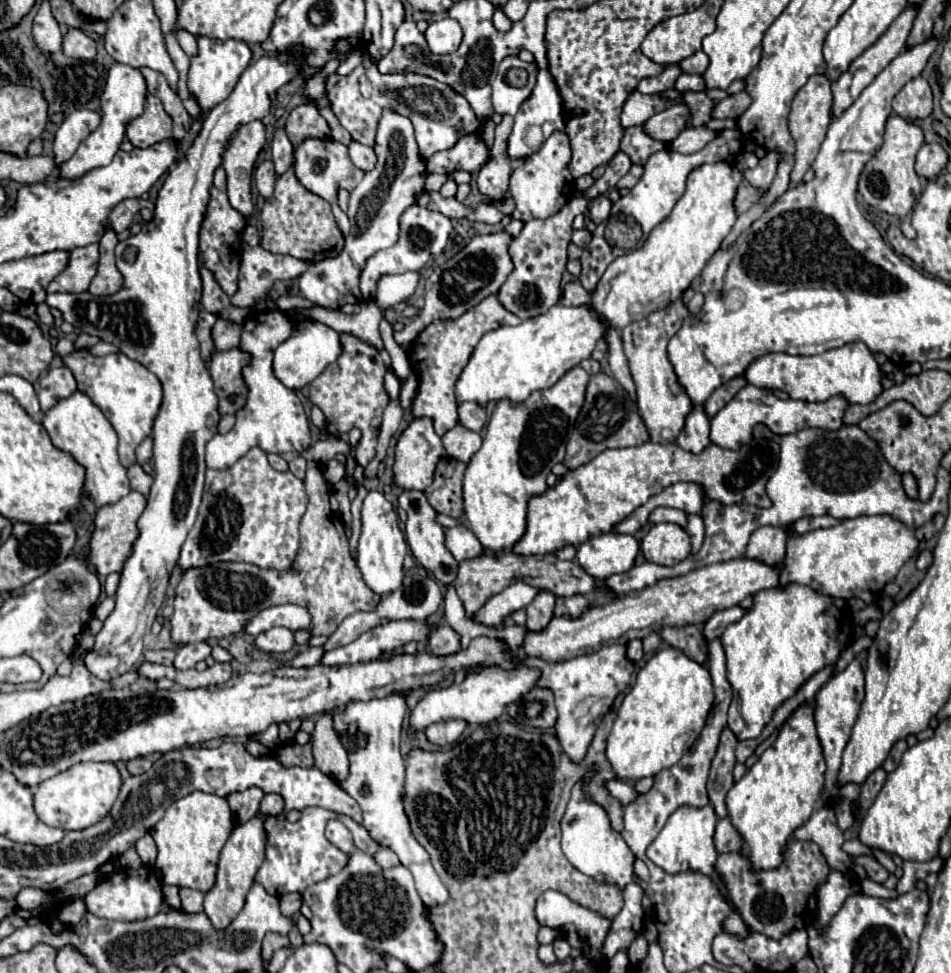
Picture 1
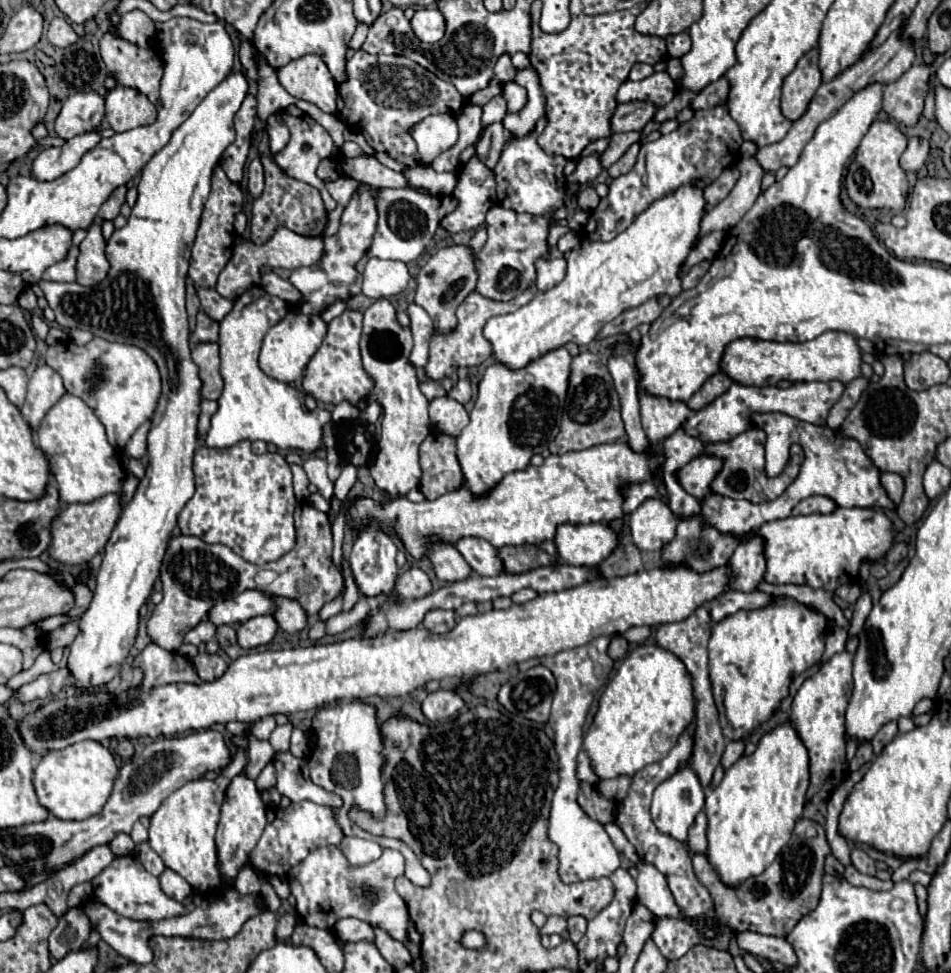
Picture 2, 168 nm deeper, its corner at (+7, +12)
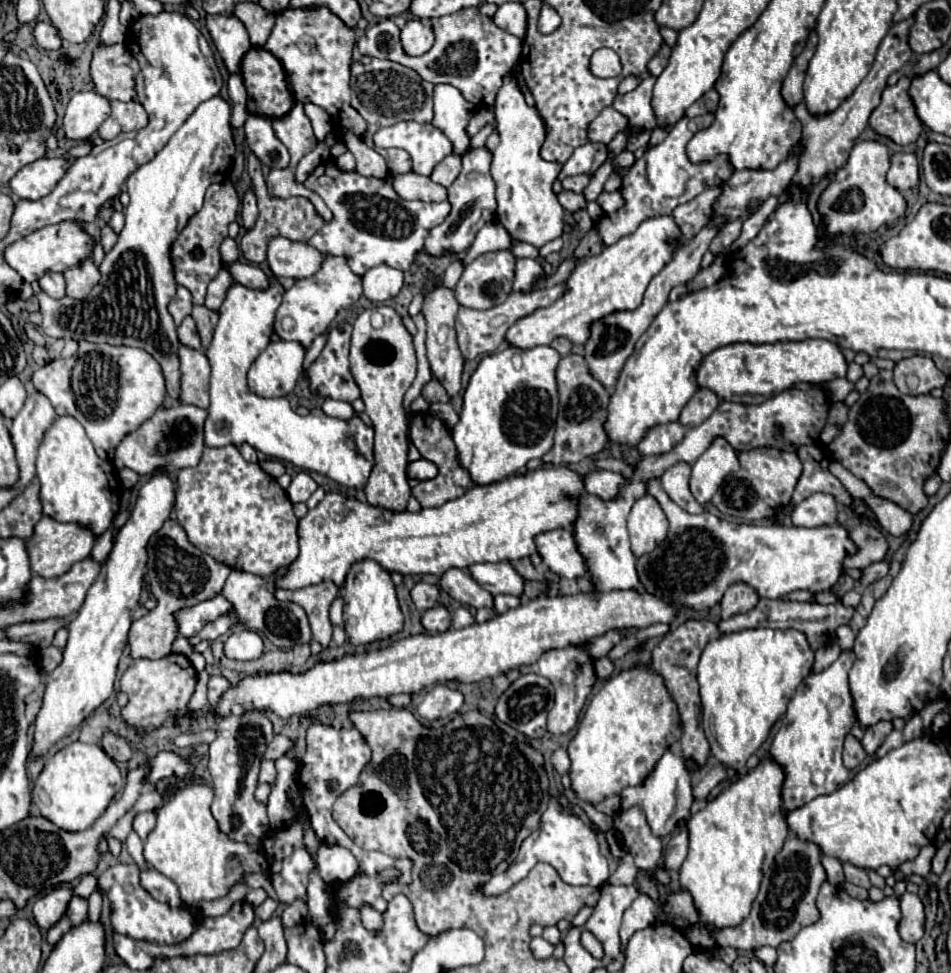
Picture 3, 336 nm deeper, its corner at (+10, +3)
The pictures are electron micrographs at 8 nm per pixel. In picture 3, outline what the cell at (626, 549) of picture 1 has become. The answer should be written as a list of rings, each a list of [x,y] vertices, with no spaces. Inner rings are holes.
[[[568,528],[536,534],[534,544],[538,548],[538,553],[530,557],[534,566],[542,561],[550,572],[562,578],[580,578],[586,574],[586,568],[582,566],[582,556],[578,554],[578,550],[574,550],[574,538],[570,538]]]

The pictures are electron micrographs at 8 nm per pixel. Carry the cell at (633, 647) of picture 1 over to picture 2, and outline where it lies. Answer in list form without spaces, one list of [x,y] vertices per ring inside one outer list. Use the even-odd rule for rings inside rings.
[[[615,635],[613,639],[611,639],[611,645],[609,645],[609,657],[611,659],[623,659],[625,655],[627,655],[627,649],[629,649],[629,643],[627,643],[627,639],[625,637],[621,637],[621,635]]]

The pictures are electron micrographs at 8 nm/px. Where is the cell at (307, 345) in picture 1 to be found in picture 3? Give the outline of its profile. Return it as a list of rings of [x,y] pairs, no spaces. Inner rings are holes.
[[[274,338],[248,370],[248,388],[262,398],[280,398],[294,390],[306,350],[298,342]]]

